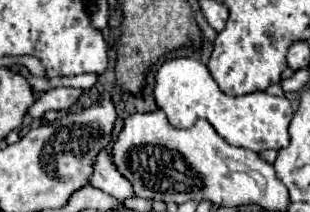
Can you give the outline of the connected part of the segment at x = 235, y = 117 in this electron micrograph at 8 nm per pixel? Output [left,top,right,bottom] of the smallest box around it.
[154,58,294,152]

